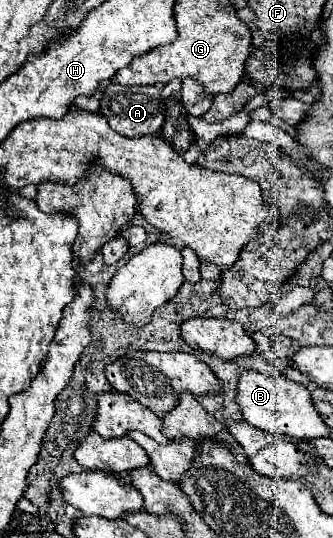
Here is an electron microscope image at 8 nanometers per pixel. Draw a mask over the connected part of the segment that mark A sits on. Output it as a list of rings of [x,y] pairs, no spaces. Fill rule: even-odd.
[[[157,83],[153,87],[141,87],[141,85],[109,85],[103,91],[101,99],[101,113],[107,115],[111,129],[115,129],[121,135],[127,137],[139,137],[139,135],[151,135],[161,131],[165,123],[165,97],[163,97],[163,83]]]

